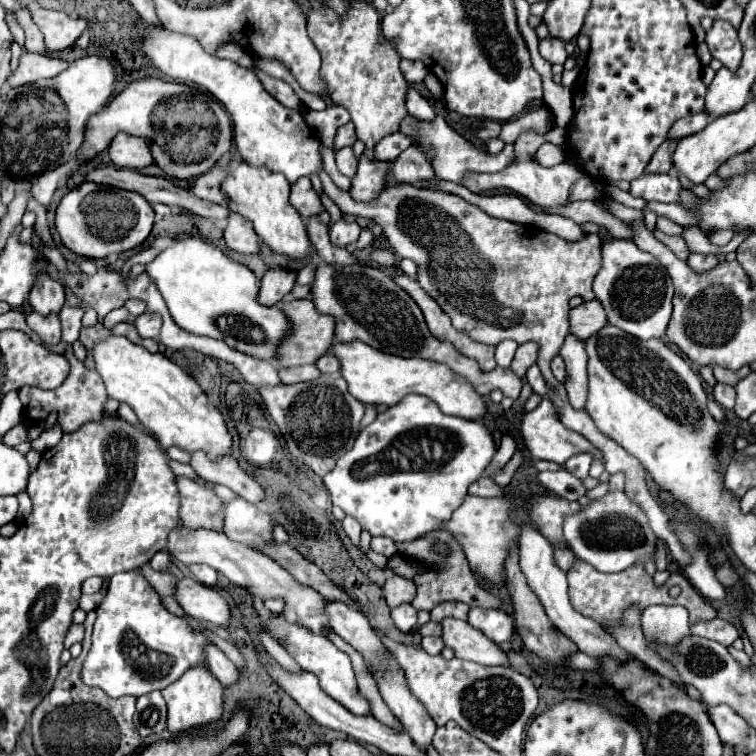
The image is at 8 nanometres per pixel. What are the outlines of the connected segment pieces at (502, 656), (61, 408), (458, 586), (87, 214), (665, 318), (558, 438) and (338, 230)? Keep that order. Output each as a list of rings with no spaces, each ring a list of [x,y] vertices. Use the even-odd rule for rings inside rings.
[[[444,619],[444,643],[446,647],[452,647],[456,657],[480,663],[484,667],[494,667],[494,665],[508,665],[506,653],[492,641],[488,639],[482,631],[474,629],[468,621],[460,619]]]
[[[58,343],[58,345],[46,345],[46,347],[52,353],[60,353],[70,361],[70,375],[66,377],[62,387],[56,387],[56,389],[50,389],[50,391],[48,389],[38,389],[38,387],[22,387],[22,391],[18,391],[18,393],[20,393],[20,401],[24,405],[24,417],[32,423],[38,423],[38,421],[46,419],[50,415],[50,411],[56,411],[58,421],[60,421],[60,425],[66,433],[78,429],[86,421],[102,419],[106,415],[104,407],[102,407],[102,403],[106,401],[106,389],[104,389],[102,377],[96,371],[86,369],[84,363],[74,357],[72,345]]]
[[[438,531],[438,535],[430,535],[430,539],[418,539],[416,543],[400,543],[396,545],[398,551],[402,555],[414,555],[416,561],[426,568],[426,571],[422,575],[416,575],[414,581],[418,583],[418,593],[412,601],[412,605],[416,609],[424,609],[424,611],[432,611],[436,605],[444,603],[444,601],[462,601],[470,607],[484,607],[484,609],[498,609],[502,605],[502,599],[488,593],[484,587],[478,585],[476,577],[472,575],[470,567],[468,567],[468,561],[466,561],[466,555],[462,551],[462,547],[458,545],[456,537],[450,533],[450,531]],[[436,541],[442,541],[446,545],[450,545],[452,553],[448,557],[442,557],[438,553],[432,551],[432,543]]]
[[[86,181],[64,195],[56,209],[56,231],[62,243],[76,255],[90,259],[102,259],[142,245],[148,239],[152,225],[154,211],[142,195],[92,181]]]
[[[628,239],[604,241],[602,267],[594,277],[592,291],[606,311],[608,325],[614,325],[638,339],[664,339],[664,331],[672,315],[674,287],[668,271],[660,265],[660,261],[654,255],[640,251]]]
[[[542,399],[542,403],[540,403],[534,411],[522,415],[520,431],[522,431],[522,439],[524,439],[526,449],[530,451],[530,455],[532,455],[534,459],[546,459],[546,461],[554,461],[554,463],[564,465],[564,463],[566,463],[572,455],[576,455],[576,453],[590,453],[594,459],[598,459],[600,463],[604,463],[602,453],[600,453],[588,439],[584,439],[582,435],[578,435],[576,431],[566,429],[566,427],[560,423],[554,405],[552,405],[548,399]]]
[[[340,219],[330,227],[330,241],[338,247],[346,247],[346,245],[358,241],[360,231],[362,229],[358,227],[358,223],[346,223],[344,219]]]

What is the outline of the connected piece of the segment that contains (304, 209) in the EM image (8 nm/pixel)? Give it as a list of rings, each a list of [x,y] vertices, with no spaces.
[[[302,177],[292,185],[290,193],[290,203],[298,209],[302,219],[310,219],[312,215],[320,215],[324,211],[320,195],[314,191],[310,177]]]

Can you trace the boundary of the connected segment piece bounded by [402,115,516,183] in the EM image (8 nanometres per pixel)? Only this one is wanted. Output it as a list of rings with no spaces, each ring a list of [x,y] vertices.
[[[408,115],[402,121],[402,133],[406,133],[410,139],[418,141],[424,149],[430,149],[434,153],[434,171],[436,171],[438,179],[446,179],[446,181],[454,181],[454,183],[460,183],[460,179],[466,173],[470,173],[470,171],[476,171],[476,173],[496,173],[496,171],[502,171],[510,163],[516,161],[513,144],[505,144],[504,151],[498,153],[498,155],[484,153],[482,149],[478,149],[472,143],[468,143],[462,135],[458,135],[452,127],[448,127],[446,121],[442,119],[442,115],[436,115],[434,123],[422,123],[422,121],[414,119],[412,115]]]

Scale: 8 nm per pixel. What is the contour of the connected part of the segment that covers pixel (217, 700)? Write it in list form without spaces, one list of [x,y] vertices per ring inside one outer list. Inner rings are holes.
[[[194,667],[178,679],[178,683],[172,683],[162,691],[166,703],[168,703],[168,731],[170,733],[184,733],[208,723],[216,723],[222,719],[224,713],[224,687],[214,679],[214,675],[202,667]]]

